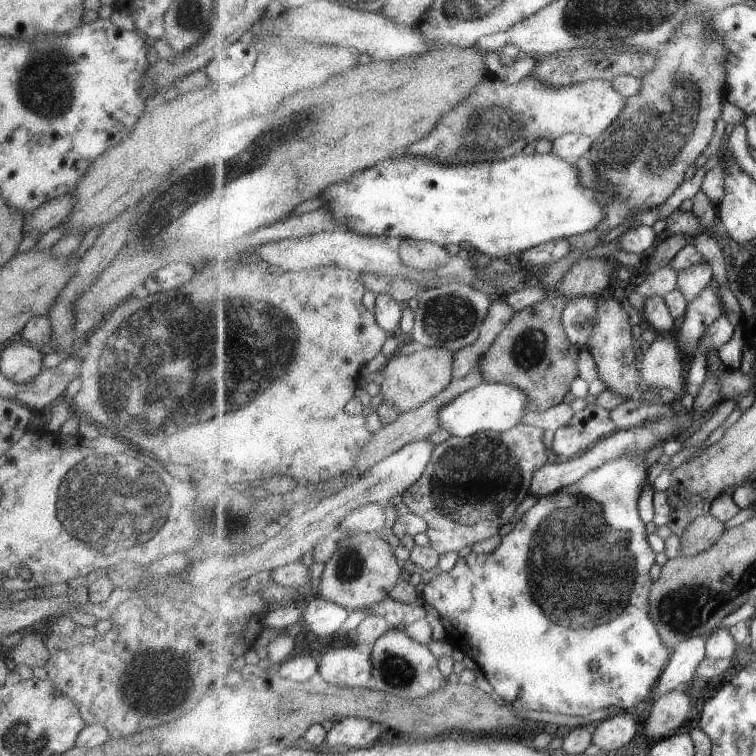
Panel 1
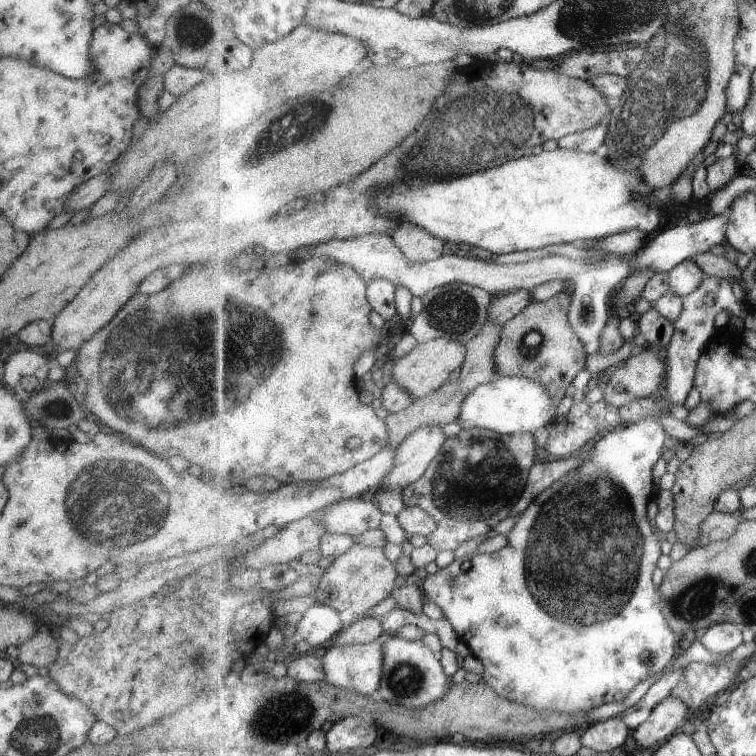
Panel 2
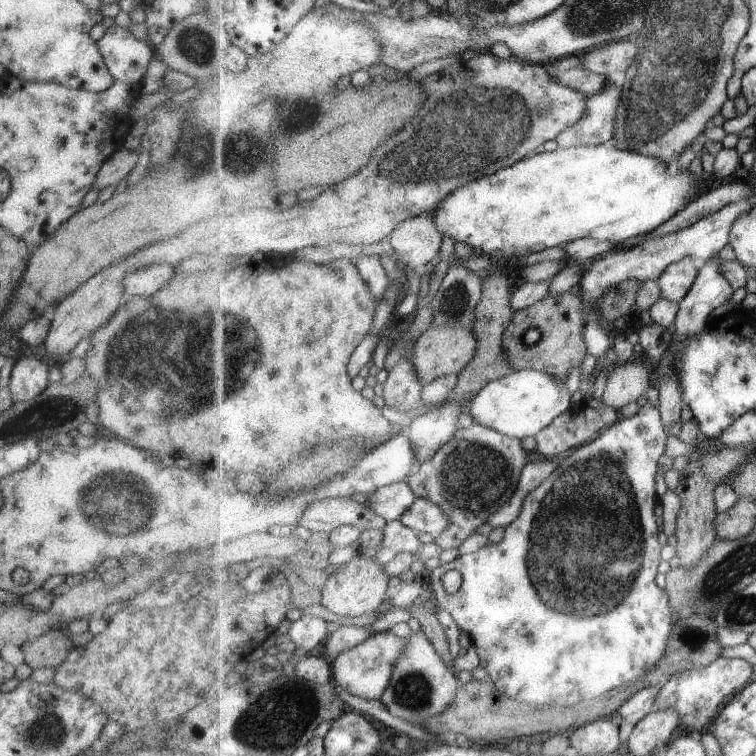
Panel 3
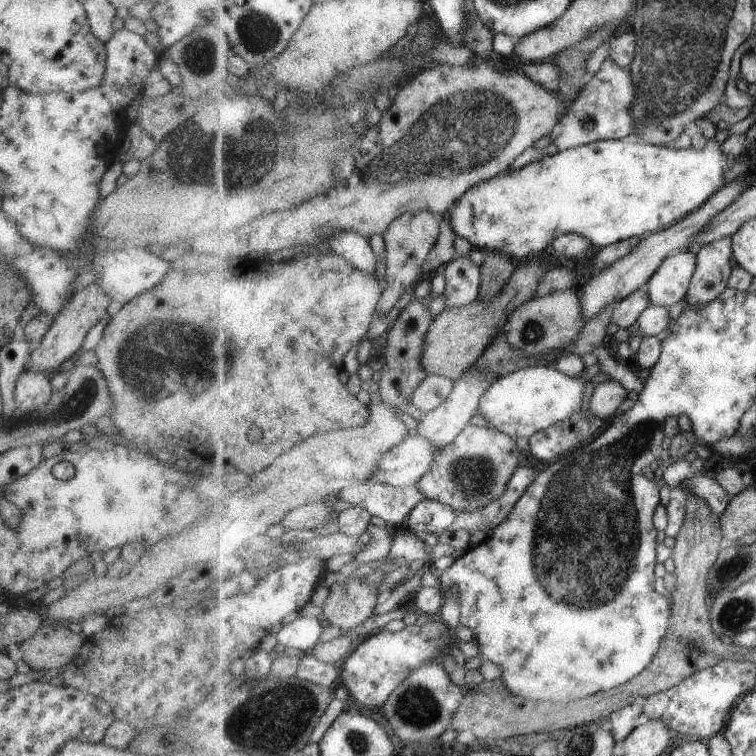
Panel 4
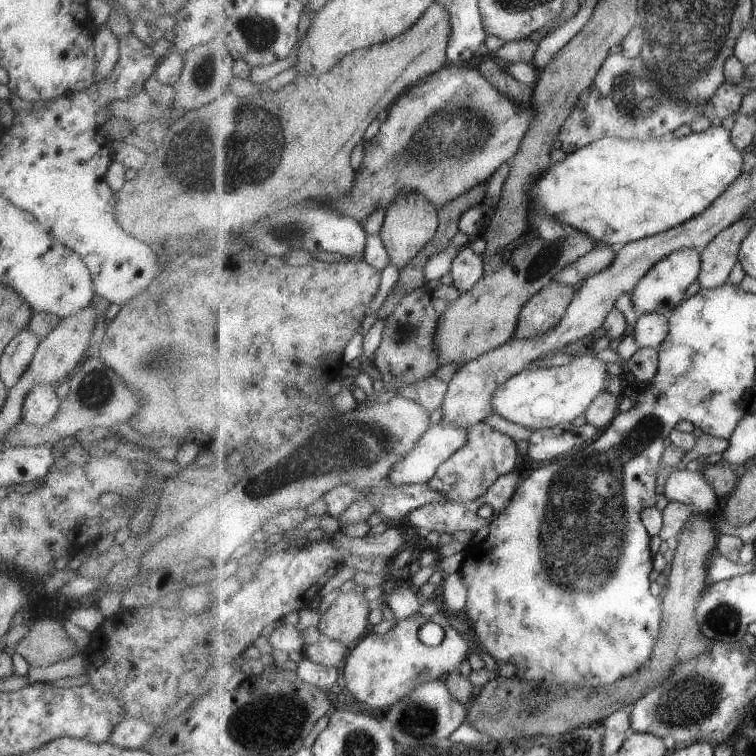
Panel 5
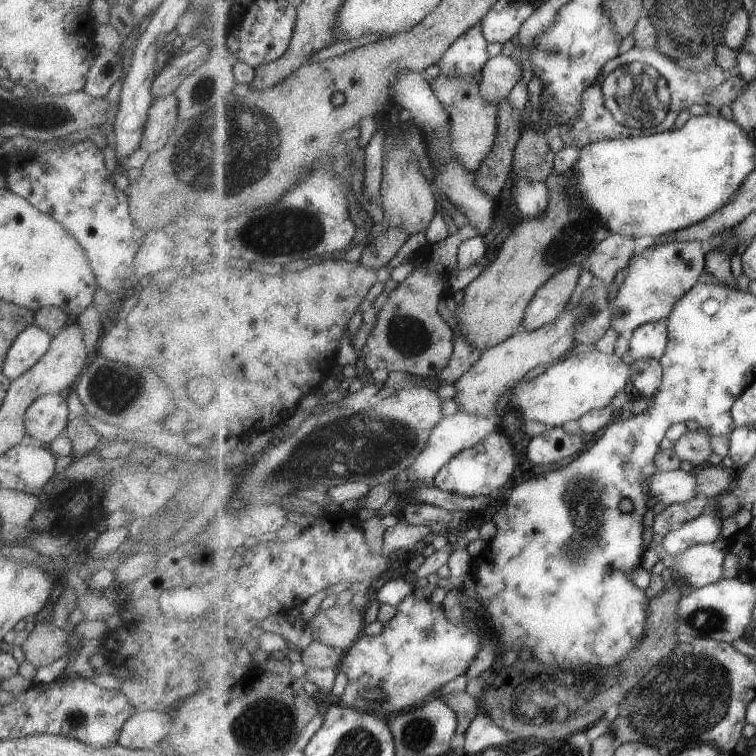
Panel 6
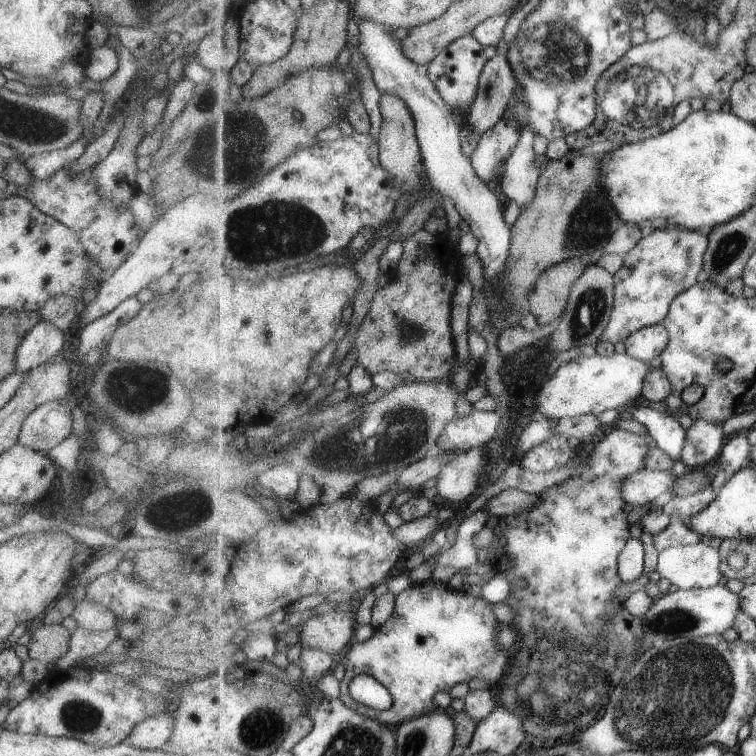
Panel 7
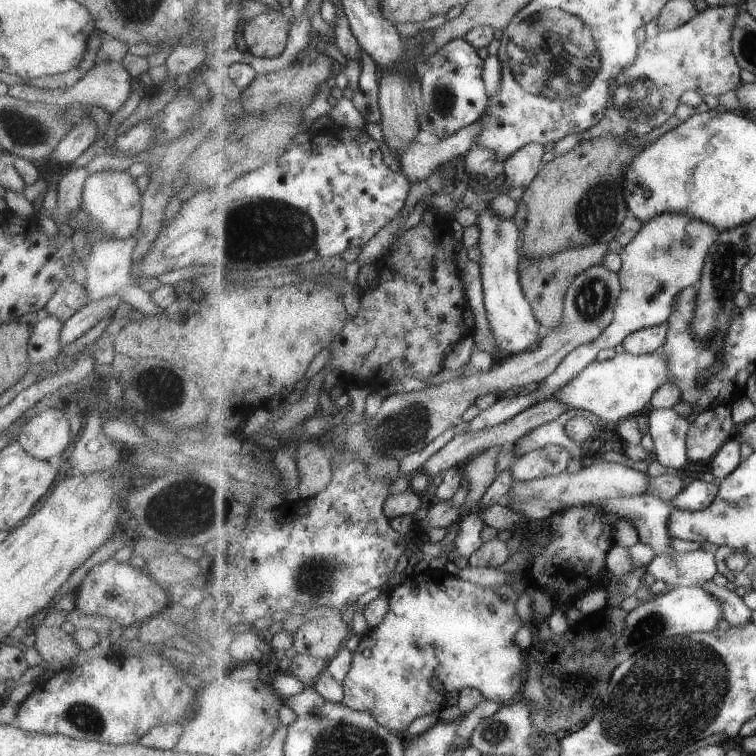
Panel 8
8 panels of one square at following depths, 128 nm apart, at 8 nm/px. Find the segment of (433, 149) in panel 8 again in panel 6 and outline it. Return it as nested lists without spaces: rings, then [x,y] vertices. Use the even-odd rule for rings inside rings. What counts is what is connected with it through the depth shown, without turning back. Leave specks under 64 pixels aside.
[[[491,56],[482,70],[482,95],[498,106],[498,102],[517,86],[522,75],[522,66],[512,57]]]

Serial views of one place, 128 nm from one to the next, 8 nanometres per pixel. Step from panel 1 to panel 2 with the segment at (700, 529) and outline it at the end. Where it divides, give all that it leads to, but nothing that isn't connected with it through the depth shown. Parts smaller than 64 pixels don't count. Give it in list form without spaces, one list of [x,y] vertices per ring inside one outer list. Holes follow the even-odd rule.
[[[717,510],[711,513],[701,525],[701,536],[698,546],[705,546],[714,543],[715,541],[722,541],[726,538],[731,538],[737,527],[743,522],[742,512],[722,513]]]

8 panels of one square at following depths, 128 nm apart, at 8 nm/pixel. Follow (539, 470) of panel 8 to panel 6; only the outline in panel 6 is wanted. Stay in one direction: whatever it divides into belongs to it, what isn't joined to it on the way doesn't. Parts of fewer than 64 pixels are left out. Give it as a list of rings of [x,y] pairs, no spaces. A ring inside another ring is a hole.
[[[549,427],[543,431],[540,435],[537,435],[529,440],[526,440],[524,444],[526,447],[526,454],[528,460],[532,464],[537,464],[537,466],[549,466],[553,462],[561,462],[565,458],[571,458],[575,456],[583,444],[587,441],[589,437],[583,434],[582,430],[577,429],[575,433],[570,433],[565,430],[563,427]]]

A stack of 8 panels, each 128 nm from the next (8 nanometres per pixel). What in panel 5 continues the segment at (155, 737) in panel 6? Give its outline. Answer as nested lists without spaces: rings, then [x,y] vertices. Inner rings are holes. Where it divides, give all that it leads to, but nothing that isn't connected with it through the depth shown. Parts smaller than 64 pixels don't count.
[[[122,718],[111,731],[108,742],[124,749],[139,749],[149,740],[155,727],[134,718]]]

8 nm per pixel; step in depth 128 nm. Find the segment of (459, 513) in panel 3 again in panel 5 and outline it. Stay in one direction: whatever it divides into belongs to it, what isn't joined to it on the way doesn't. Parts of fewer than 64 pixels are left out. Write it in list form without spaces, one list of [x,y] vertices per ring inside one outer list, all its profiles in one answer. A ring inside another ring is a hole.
[[[481,421],[469,428],[468,441],[445,462],[442,462],[435,476],[426,483],[427,486],[440,492],[449,501],[468,503],[481,498],[498,481],[498,478],[515,470],[517,460],[519,460],[519,450],[517,450],[515,440],[504,433],[502,434],[499,430],[494,430],[491,426],[485,424],[485,421]]]

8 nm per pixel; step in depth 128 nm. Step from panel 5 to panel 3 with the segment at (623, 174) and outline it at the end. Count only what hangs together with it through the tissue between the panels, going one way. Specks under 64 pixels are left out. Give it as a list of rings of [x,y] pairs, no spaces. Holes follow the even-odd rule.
[[[596,147],[558,148],[532,154],[492,175],[468,182],[439,203],[431,216],[435,226],[448,237],[469,247],[480,248],[493,262],[568,245],[571,241],[596,238],[621,245],[629,239],[653,232],[681,211],[699,190],[698,179],[689,168],[671,176],[670,165],[655,157],[631,151]]]

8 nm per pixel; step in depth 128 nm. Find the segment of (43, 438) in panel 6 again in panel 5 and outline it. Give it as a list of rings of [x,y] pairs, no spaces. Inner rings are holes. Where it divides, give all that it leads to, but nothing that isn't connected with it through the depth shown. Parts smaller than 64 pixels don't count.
[[[38,384],[24,394],[21,419],[30,425],[47,424],[55,416],[60,400],[55,395],[54,386]]]

